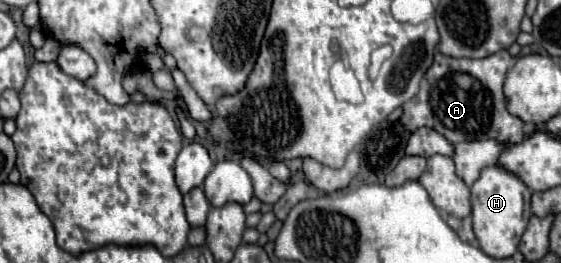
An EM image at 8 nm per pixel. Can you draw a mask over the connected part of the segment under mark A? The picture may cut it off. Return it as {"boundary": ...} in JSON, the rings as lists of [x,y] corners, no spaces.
{"boundary":[[[441,52],[435,54],[431,68],[421,80],[421,90],[407,104],[403,104],[401,124],[415,132],[417,128],[435,128],[453,144],[465,140],[499,140],[517,144],[523,140],[525,124],[507,112],[503,96],[503,82],[509,68],[509,52],[495,52],[483,60],[453,58]]]}

